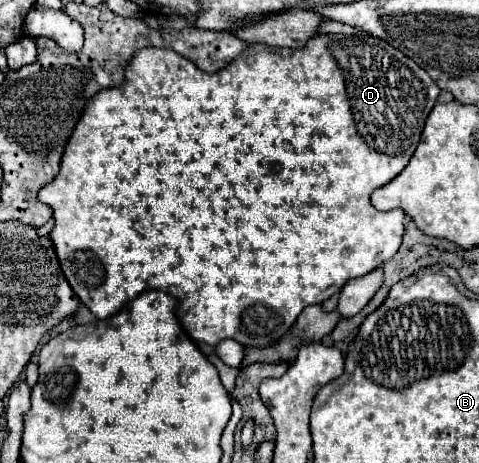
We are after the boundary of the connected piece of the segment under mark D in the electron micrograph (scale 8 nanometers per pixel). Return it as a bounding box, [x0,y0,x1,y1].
[38,35,440,347]

